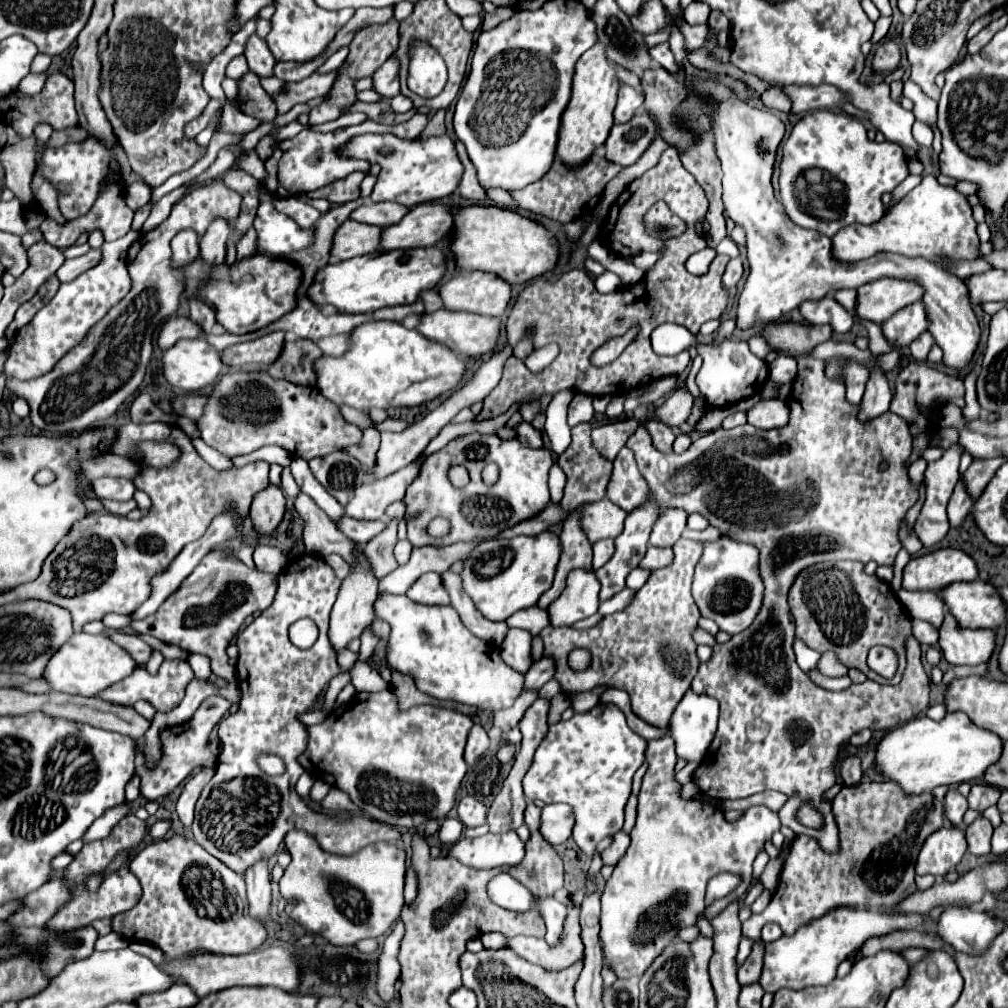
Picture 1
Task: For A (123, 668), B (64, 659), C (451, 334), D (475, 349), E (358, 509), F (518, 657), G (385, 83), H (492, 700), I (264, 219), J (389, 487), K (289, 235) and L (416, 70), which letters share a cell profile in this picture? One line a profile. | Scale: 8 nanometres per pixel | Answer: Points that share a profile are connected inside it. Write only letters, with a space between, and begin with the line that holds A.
A B
C D
E J
F
G
H
I K
L

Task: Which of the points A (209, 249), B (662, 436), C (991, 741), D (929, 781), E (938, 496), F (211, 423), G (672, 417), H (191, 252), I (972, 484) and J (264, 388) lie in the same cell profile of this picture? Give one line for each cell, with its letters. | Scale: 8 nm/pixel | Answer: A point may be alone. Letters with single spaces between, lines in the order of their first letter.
A
B
C D
E
F J
G
H
I

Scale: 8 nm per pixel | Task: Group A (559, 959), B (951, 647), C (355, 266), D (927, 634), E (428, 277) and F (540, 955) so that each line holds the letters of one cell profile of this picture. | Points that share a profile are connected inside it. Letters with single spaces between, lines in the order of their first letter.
A F
B
C E
D

